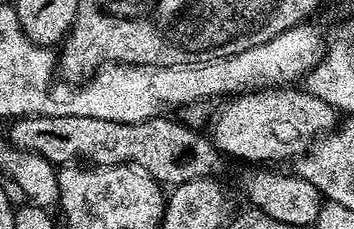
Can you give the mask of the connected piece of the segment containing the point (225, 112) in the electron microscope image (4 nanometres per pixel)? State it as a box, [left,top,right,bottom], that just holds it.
[210,86,338,162]

